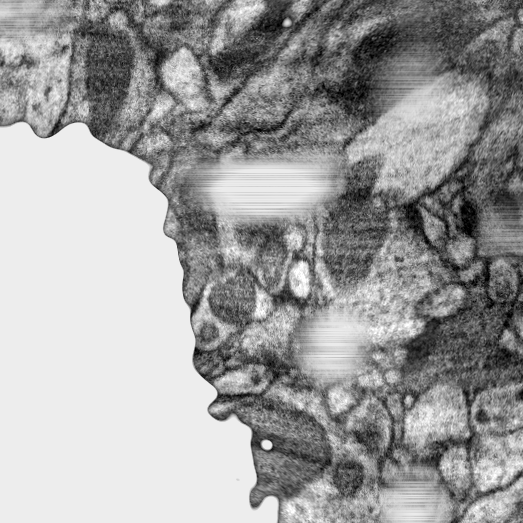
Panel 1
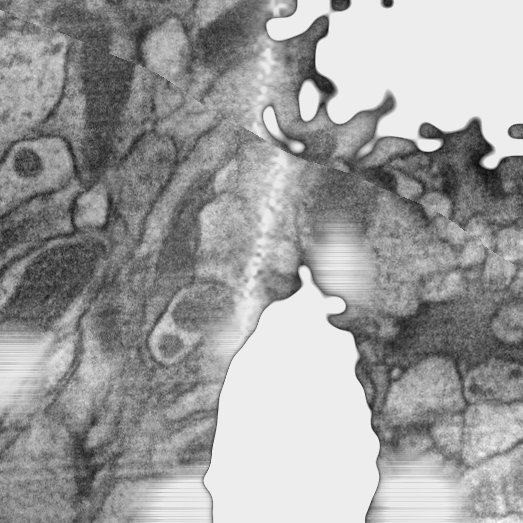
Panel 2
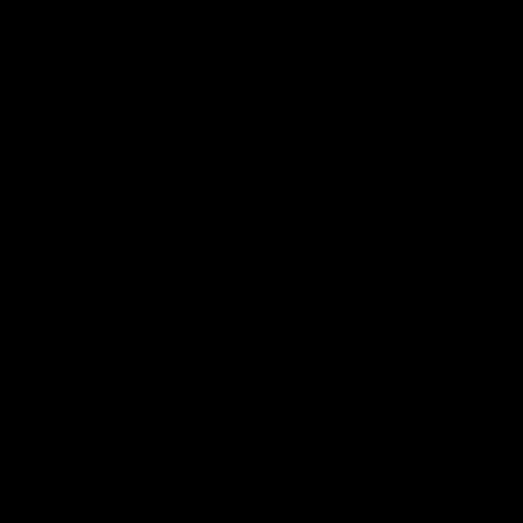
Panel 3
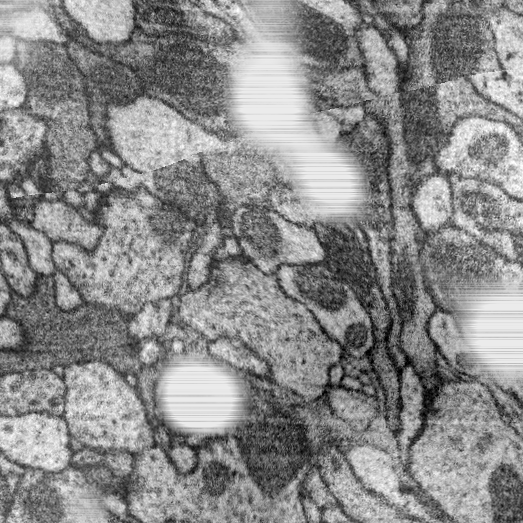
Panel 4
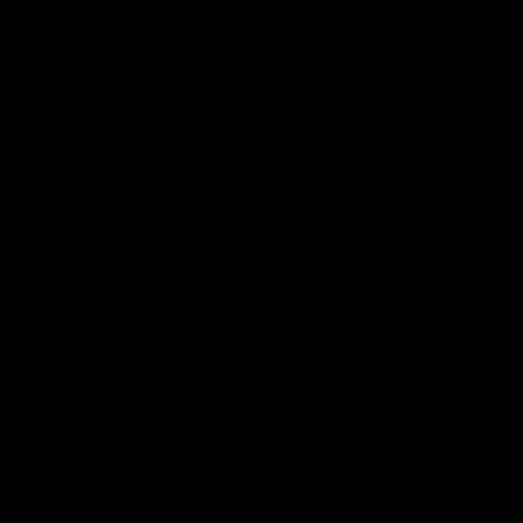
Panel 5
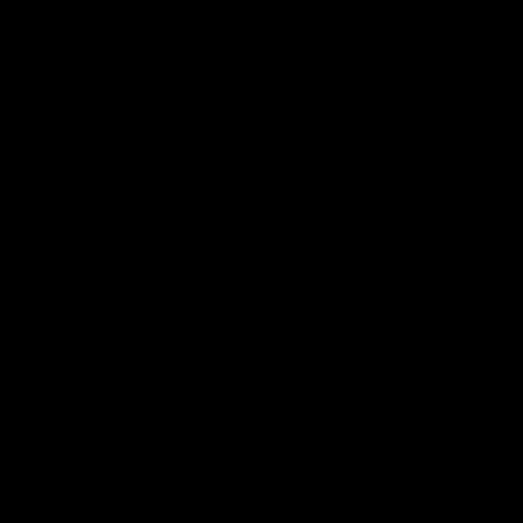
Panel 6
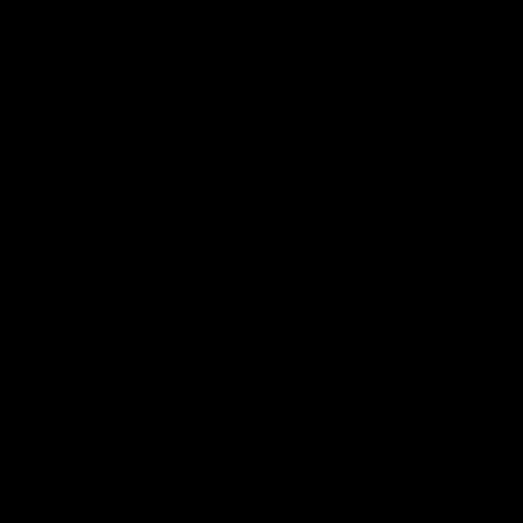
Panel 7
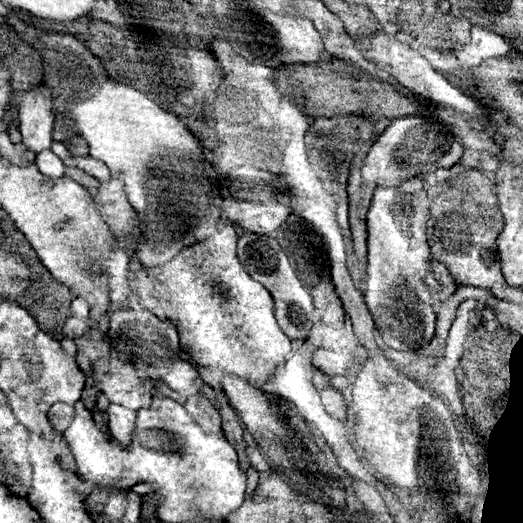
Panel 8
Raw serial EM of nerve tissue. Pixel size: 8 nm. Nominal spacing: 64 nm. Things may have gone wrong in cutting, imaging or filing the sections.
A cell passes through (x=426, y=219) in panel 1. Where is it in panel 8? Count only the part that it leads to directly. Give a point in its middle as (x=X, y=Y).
(x=36, y=112)

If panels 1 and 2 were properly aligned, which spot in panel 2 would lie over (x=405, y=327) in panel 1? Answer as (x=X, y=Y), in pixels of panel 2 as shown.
(x=400, y=306)

